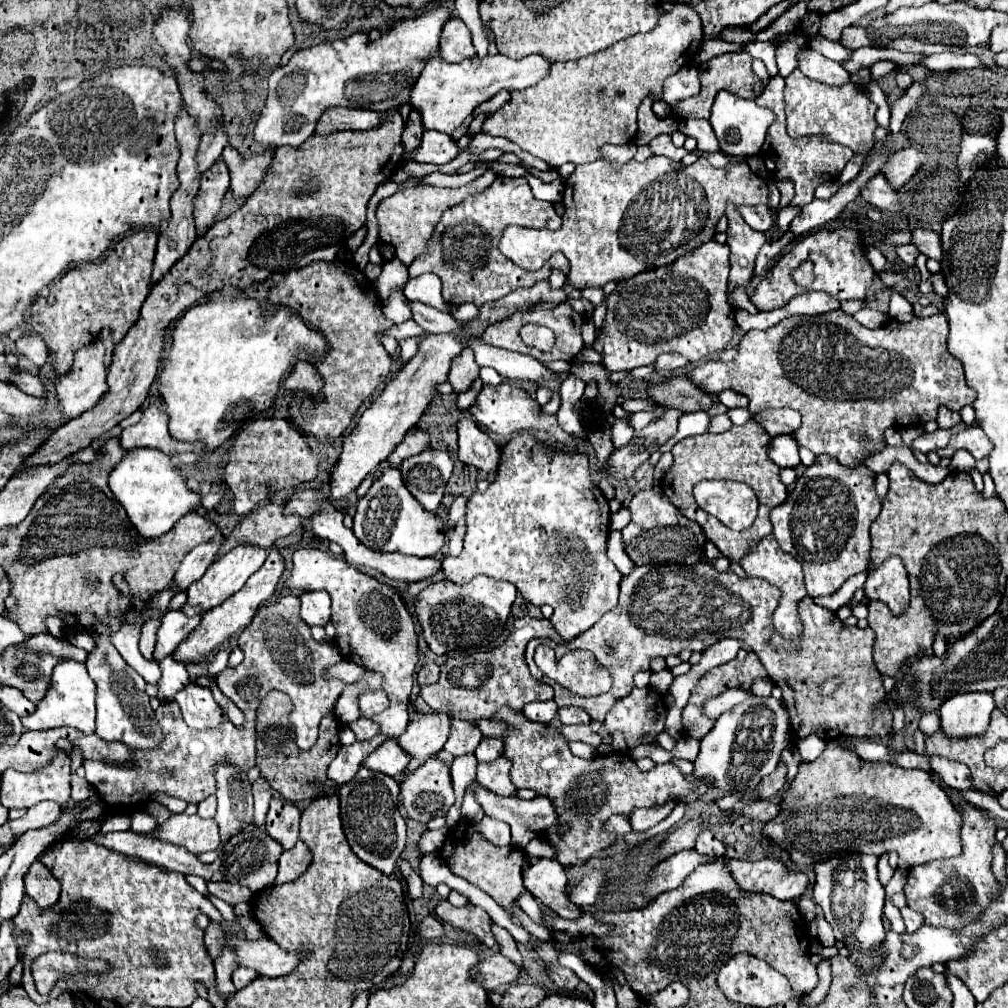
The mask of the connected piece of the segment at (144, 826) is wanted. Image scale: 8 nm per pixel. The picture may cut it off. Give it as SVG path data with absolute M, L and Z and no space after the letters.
M136 813L132 817L132 831L134 833L148 833L148 831L156 829L156 825L158 825L156 817L152 817L148 813Z

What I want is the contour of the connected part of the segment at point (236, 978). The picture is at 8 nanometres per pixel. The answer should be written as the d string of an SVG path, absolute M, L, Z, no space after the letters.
M238 967L238 969L234 971L234 975L232 975L232 981L234 981L236 989L242 989L246 983L250 983L250 981L254 981L254 979L256 979L256 971L246 969L246 967Z

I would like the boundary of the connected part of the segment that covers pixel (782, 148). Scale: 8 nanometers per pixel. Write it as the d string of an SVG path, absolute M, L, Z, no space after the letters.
M780 75L772 77L764 93L756 99L758 105L764 105L772 109L778 117L776 121L768 127L766 141L762 145L762 155L770 157L776 163L776 179L778 181L792 181L796 195L790 201L790 207L804 207L814 199L814 189L826 181L838 179L842 173L844 165L852 159L852 151L848 147L842 147L838 143L824 141L822 137L802 137L802 139L792 139L786 133L786 113L784 113L784 79Z

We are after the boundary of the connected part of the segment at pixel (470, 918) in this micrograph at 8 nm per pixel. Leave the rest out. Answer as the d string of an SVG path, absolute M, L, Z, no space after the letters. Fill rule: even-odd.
M442 899L436 909L434 915L440 917L442 921L450 923L452 927L468 933L470 937L476 937L480 943L484 943L486 947L494 947L494 935L492 932L492 919L488 917L488 913L480 907L474 905L466 905L466 907L454 907L450 905L446 899Z

